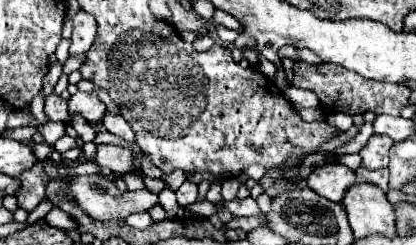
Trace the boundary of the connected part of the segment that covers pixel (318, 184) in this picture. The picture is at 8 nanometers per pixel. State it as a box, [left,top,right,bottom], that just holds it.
[306,163,364,203]

